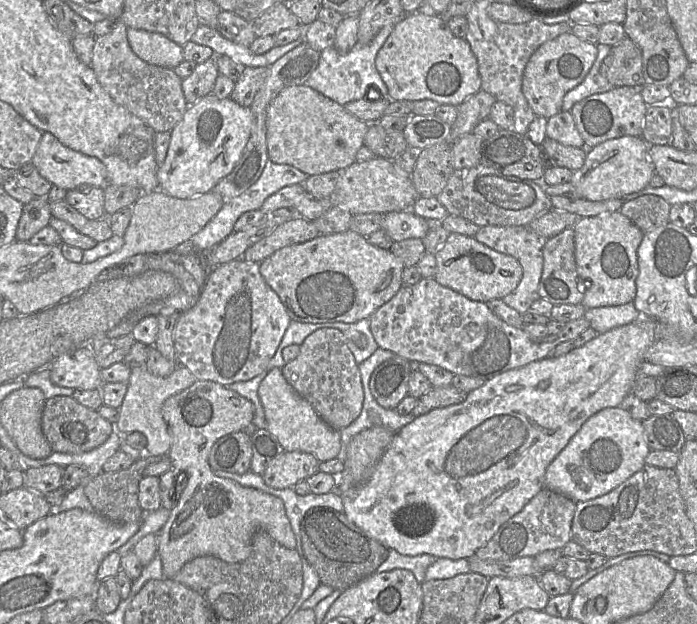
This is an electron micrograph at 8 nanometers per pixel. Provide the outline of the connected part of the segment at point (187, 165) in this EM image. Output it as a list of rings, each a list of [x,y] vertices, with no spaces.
[[[212,93],[195,104],[188,105],[182,119],[171,130],[171,138],[164,162],[157,169],[159,189],[169,196],[187,199],[210,192],[236,166],[249,140],[252,126],[250,107],[243,107],[230,97],[220,99]]]

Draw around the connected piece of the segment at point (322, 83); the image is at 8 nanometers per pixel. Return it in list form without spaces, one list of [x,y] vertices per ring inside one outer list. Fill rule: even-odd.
[[[395,24],[382,27],[373,40],[368,44],[358,44],[347,53],[339,52],[334,46],[324,49],[320,53],[319,63],[310,75],[305,85],[315,89],[322,95],[344,106],[348,102],[369,99],[375,96],[377,90],[380,98],[388,98],[387,86],[376,69],[375,58],[384,42],[391,34]]]

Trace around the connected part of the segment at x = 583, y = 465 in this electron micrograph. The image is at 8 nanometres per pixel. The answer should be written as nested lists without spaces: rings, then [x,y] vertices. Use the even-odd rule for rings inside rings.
[[[620,407],[605,408],[592,415],[550,463],[546,470],[544,486],[575,502],[591,500],[607,494],[642,469],[649,452],[642,421],[633,419],[627,411]]]

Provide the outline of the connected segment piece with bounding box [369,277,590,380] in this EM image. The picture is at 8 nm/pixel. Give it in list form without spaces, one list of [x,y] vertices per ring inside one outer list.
[[[423,278],[413,285],[402,285],[397,294],[370,316],[370,330],[378,344],[409,361],[442,367],[454,375],[484,380],[520,368],[551,355],[559,344],[574,340],[590,327],[581,317],[566,323],[557,334],[543,338],[528,335],[499,318],[485,302],[471,300],[439,284],[434,278]]]

